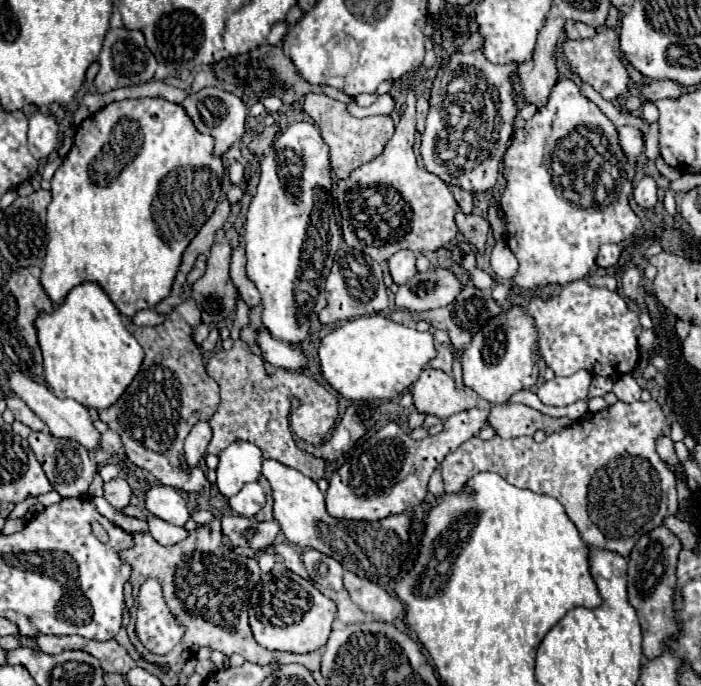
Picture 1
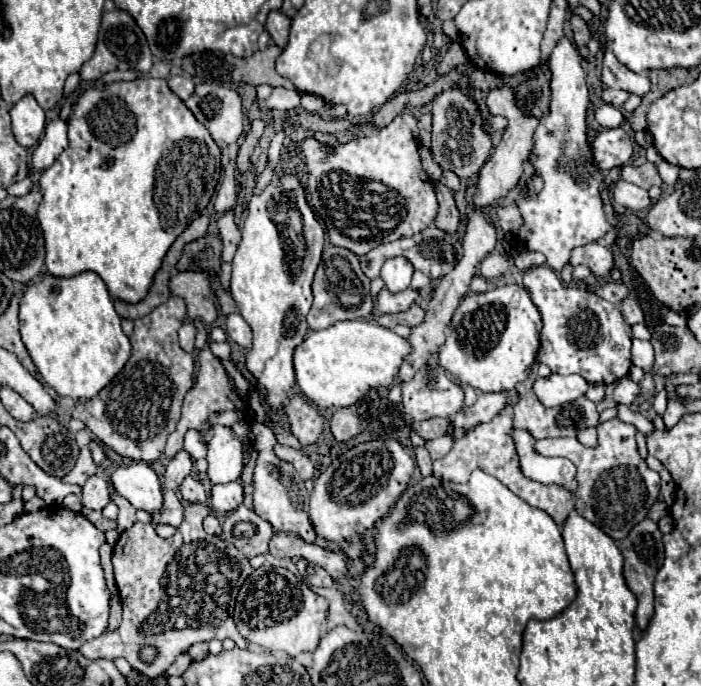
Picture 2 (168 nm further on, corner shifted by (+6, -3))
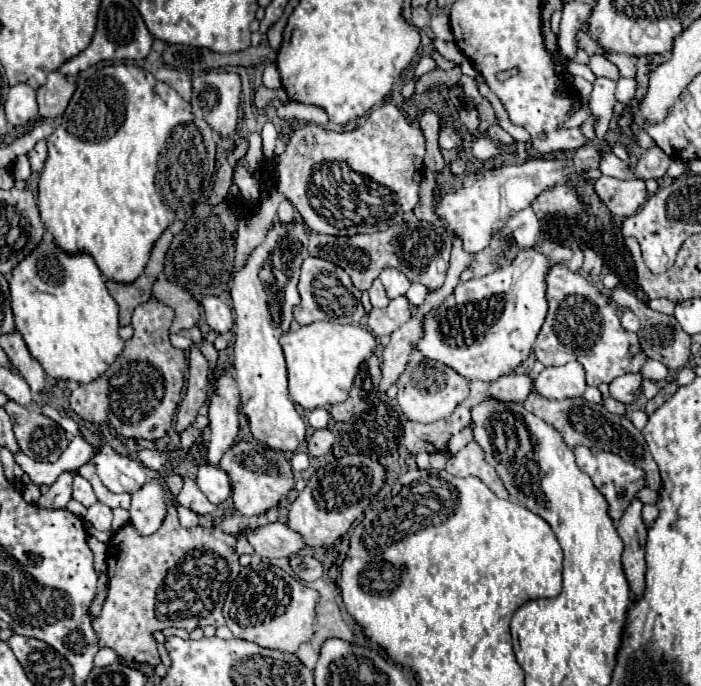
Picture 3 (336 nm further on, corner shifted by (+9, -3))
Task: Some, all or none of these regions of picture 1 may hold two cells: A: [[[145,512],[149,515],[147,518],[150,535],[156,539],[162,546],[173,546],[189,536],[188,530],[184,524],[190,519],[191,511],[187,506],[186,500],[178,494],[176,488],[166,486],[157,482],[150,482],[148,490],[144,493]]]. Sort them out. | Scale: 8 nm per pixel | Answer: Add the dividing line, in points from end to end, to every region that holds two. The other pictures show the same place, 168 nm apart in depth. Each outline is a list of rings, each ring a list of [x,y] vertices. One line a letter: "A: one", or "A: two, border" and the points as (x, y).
A: two, border (149, 515), (157, 516), (174, 525), (183, 527)

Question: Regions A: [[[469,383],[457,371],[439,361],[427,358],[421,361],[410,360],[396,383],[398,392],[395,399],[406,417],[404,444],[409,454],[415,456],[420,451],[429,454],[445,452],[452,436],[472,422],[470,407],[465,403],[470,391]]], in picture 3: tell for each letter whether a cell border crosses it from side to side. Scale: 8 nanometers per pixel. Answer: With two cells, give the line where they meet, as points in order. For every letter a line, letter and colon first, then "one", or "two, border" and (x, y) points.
A: two, border (464, 402), (462, 401), (444, 418), (432, 422), (424, 423), (406, 420)

